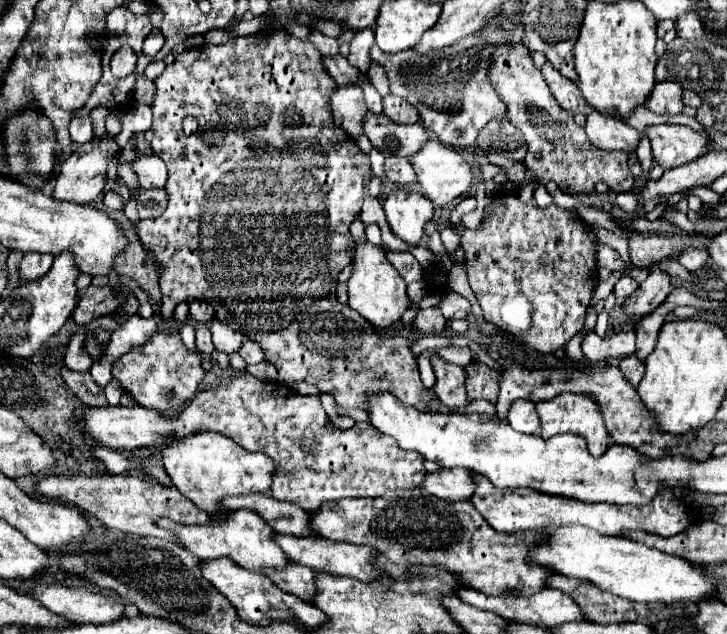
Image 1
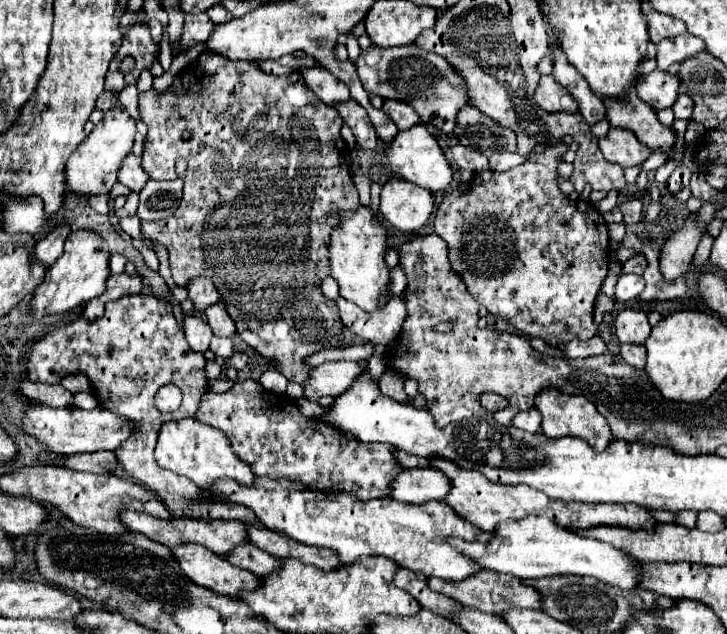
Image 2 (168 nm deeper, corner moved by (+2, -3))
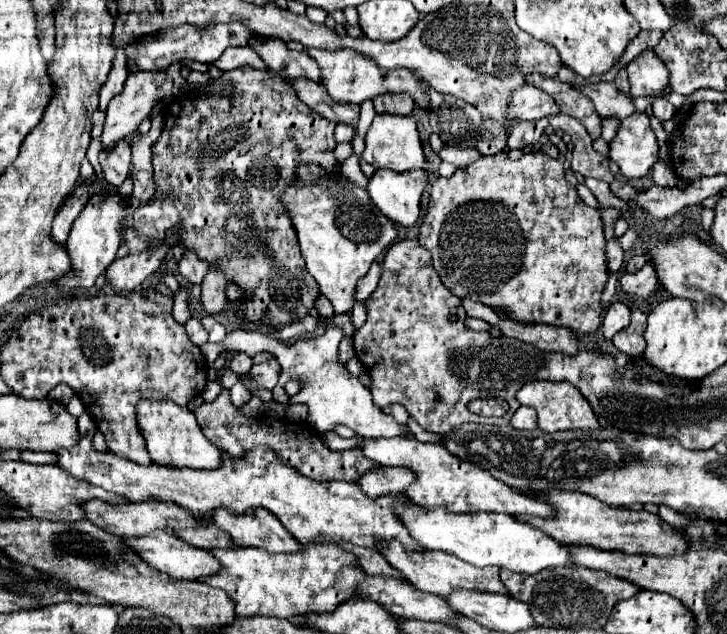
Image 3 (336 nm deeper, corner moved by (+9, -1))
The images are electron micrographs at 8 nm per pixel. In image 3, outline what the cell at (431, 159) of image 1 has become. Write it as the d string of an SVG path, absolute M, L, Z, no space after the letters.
M377 114L365 136L365 150L361 158L373 168L389 168L395 172L425 168L425 152L423 152L423 144L421 144L415 120L411 116Z

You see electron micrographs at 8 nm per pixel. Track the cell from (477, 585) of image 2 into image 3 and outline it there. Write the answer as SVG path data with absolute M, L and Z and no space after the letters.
M391 542L389 548L385 548L385 554L383 556L415 588L419 588L423 592L437 594L441 598L447 598L451 594L451 590L479 590L479 592L489 592L489 594L495 594L495 592L507 594L505 592L505 586L499 580L499 568L493 568L493 566L475 568L475 566L465 564L463 560L457 560L455 556L449 556L445 552L431 552L431 550L425 550L425 552L409 552L399 542Z

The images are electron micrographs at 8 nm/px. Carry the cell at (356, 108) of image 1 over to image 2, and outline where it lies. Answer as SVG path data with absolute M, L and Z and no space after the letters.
M314 64L314 66L302 66L298 68L300 74L304 76L308 88L328 106L334 106L336 102L344 102L350 98L350 90L348 86L344 86L344 82L340 82L334 74L330 74L328 70L324 70L322 66Z

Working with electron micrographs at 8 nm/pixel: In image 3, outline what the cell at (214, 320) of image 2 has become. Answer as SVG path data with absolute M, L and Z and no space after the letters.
M213 264L209 274L205 276L205 280L201 284L201 308L209 316L223 312L223 308L225 308L225 286L227 286L225 274Z

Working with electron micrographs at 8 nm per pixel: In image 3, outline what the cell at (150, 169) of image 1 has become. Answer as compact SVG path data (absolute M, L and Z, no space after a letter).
M121 140L113 152L101 152L99 156L101 160L101 168L105 174L105 180L111 182L113 186L121 186L123 180L129 174L129 166L131 166L131 148L125 140Z

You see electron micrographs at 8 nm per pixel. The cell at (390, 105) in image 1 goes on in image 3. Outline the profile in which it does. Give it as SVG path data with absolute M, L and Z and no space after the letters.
M381 94L373 98L377 114L395 114L395 116L409 116L415 108L413 98L409 94Z

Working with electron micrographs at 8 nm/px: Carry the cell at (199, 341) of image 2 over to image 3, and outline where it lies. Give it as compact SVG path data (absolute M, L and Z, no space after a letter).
M189 318L189 320L185 322L185 330L187 330L189 340L191 340L195 346L201 346L201 344L207 342L207 332L205 332L205 328L201 326L201 322L199 322L197 318Z

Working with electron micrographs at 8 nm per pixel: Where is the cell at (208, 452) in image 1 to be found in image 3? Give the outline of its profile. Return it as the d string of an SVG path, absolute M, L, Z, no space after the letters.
M143 400L139 406L137 406L137 422L141 426L141 434L145 438L145 444L147 444L147 450L151 454L151 460L155 464L161 464L161 466L167 466L167 468L193 468L193 470L217 470L219 464L221 464L221 450L217 446L213 446L205 434L201 432L201 426L197 424L193 412L189 408L181 408L173 402L149 402L149 400Z

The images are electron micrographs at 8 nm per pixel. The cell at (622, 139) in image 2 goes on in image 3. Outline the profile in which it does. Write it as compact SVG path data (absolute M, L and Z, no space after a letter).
M635 112L621 120L617 136L609 142L609 160L619 166L625 178L641 178L657 160L657 150L657 138L647 114Z

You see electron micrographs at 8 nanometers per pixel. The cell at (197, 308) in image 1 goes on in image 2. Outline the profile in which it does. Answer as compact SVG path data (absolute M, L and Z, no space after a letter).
M196 276L192 282L188 282L188 294L196 304L196 310L204 310L204 306L210 306L212 302L220 300L220 294L214 286L214 282L206 276Z

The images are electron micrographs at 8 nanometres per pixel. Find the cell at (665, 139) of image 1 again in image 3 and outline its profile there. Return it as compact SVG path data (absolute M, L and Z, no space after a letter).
M593 82L591 86L581 88L595 104L595 110L601 118L617 118L631 116L635 112L635 104L629 94L621 92L615 82Z

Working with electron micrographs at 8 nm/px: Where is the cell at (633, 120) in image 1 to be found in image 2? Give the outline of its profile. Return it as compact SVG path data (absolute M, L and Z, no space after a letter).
M542 76L538 88L532 94L534 104L538 104L546 112L578 112L576 102L572 102L572 96L562 86L556 86L556 80L552 76Z

